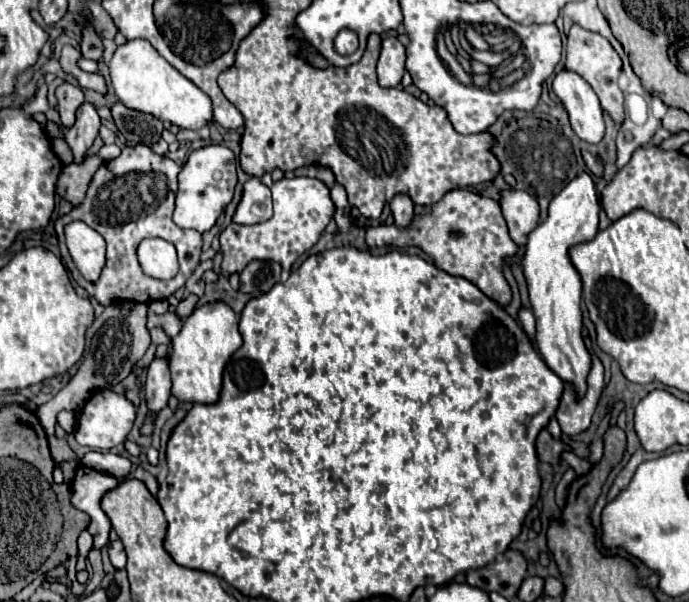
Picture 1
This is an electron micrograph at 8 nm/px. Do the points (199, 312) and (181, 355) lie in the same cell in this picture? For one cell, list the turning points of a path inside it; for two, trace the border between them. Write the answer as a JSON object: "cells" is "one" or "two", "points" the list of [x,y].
{"cells":"one","points":[[188,333]]}

